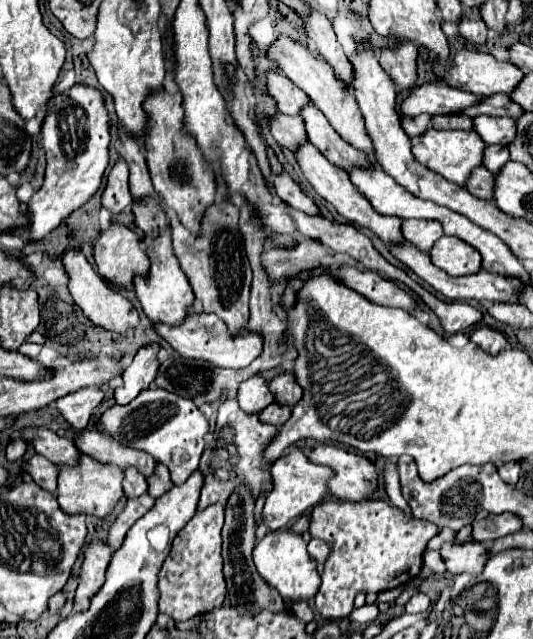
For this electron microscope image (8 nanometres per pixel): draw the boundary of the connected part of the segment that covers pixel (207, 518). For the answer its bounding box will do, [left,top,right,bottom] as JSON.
[158,504,226,622]

